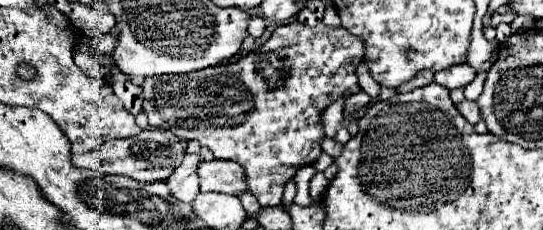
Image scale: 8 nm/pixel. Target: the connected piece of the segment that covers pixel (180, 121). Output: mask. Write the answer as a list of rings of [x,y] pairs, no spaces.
[[[292,20],[278,26],[258,52],[262,54],[250,52],[244,56],[246,62],[224,62],[184,76],[148,76],[140,88],[144,92],[144,114],[150,126],[170,130],[182,140],[196,140],[206,146],[214,158],[238,162],[244,168],[246,184],[256,200],[262,206],[278,206],[284,184],[292,180],[296,168],[312,164],[322,152],[320,140],[324,138],[324,130],[320,112],[342,94],[358,92],[356,64],[360,62],[364,46],[362,38],[354,38],[354,34],[342,30],[342,26],[334,28],[322,24],[312,28]]]

